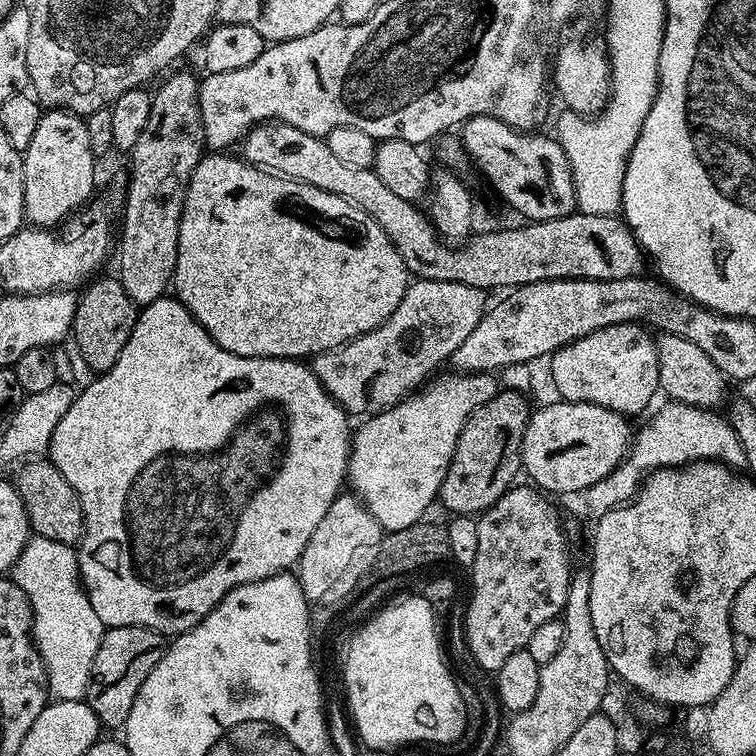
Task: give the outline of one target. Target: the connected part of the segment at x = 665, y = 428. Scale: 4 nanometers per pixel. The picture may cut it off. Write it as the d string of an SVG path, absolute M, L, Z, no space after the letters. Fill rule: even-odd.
M675 402L665 403L665 408L640 432L640 441L635 441L630 457L623 466L612 472L606 479L598 481L592 488L592 500L600 496L604 500L604 508L600 508L600 517L631 501L641 491L642 481L646 474L657 470L680 470L697 462L719 462L724 466L747 462L746 454L739 444L735 430L725 419L716 417L713 411L695 408L689 404ZM644 472L646 472L644 474Z

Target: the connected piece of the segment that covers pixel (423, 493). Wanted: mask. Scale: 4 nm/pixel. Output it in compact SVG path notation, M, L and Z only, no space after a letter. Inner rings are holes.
M470 374L456 376L456 379L446 382L425 394L418 400L408 398L390 409L369 416L363 421L360 430L357 429L354 445L350 450L348 476L350 484L359 493L365 504L371 508L381 529L385 533L406 530L406 526L421 523L425 519L424 511L431 506L440 495L440 487L446 478L448 463L456 449L456 440L464 429L464 424L479 404L484 404L498 393L497 378L492 374Z

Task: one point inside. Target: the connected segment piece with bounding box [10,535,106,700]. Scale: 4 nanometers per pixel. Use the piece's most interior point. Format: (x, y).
(67, 633)

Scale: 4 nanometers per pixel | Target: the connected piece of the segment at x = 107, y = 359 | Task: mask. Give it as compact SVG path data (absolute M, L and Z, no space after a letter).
M115 275L95 280L87 285L89 288L84 293L79 293L70 336L76 340L92 371L99 374L109 372L114 362L118 362L118 354L122 354L122 346L126 346L136 325L138 306L130 294L126 294L122 282Z

